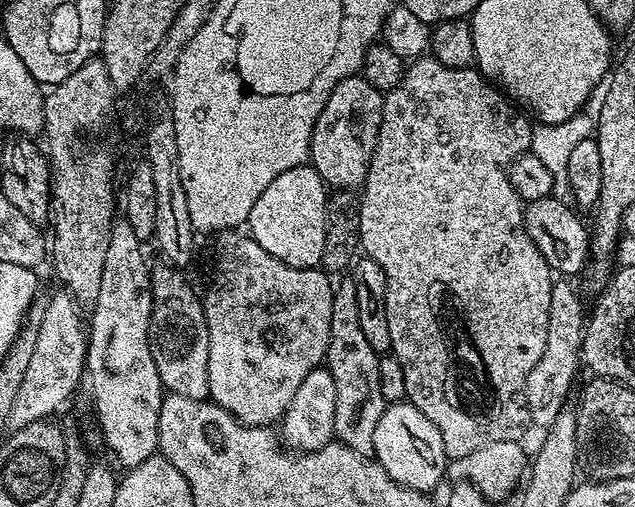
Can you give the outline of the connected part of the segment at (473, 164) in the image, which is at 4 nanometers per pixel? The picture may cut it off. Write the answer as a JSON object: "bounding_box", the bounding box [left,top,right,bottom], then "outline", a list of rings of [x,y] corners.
{"bounding_box":[358,57,556,460],"outline":[[[419,57],[413,60],[413,62],[407,66],[404,74],[402,74],[400,85],[396,85],[394,91],[385,92],[382,101],[382,120],[380,121],[380,133],[376,141],[376,149],[372,153],[372,161],[366,166],[366,182],[363,183],[360,188],[360,202],[358,205],[360,237],[358,241],[365,258],[376,261],[376,265],[380,265],[380,269],[384,269],[384,277],[386,278],[386,304],[388,305],[388,333],[392,336],[390,351],[396,357],[396,361],[400,361],[400,369],[404,369],[406,399],[413,407],[420,409],[420,413],[424,413],[424,417],[428,417],[428,421],[432,421],[432,425],[436,425],[436,429],[440,429],[440,441],[444,441],[444,453],[446,454],[447,460],[468,457],[468,453],[473,453],[474,450],[480,449],[480,445],[492,445],[492,441],[521,440],[523,438],[521,435],[525,433],[526,427],[529,428],[531,426],[528,405],[526,404],[526,378],[528,377],[528,373],[532,373],[536,361],[540,361],[540,353],[544,353],[544,341],[548,341],[548,304],[552,302],[552,289],[556,282],[548,262],[541,255],[540,249],[536,247],[532,238],[525,231],[525,217],[523,215],[524,204],[520,196],[516,193],[516,189],[512,189],[512,181],[508,174],[510,167],[514,163],[514,158],[518,155],[527,154],[527,152],[530,151],[531,130],[531,120],[527,118],[495,84],[486,79],[481,71],[475,69],[473,66],[449,67],[439,61],[439,59],[433,57]]]}

